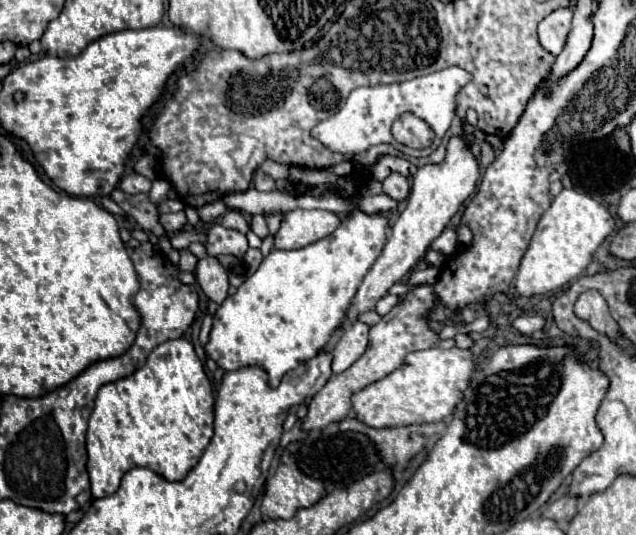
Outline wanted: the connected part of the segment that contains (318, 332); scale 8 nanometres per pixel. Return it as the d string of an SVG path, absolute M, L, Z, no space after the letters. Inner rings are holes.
M353 209L331 235L303 249L271 251L263 259L259 269L235 291L235 295L229 295L217 309L215 319L213 319L213 329L209 335L209 343L205 345L207 355L215 359L217 365L223 367L225 371L233 371L233 369L247 367L247 365L259 365L269 373L271 387L277 387L281 377L289 369L295 369L299 363L305 363L307 359L315 357L333 339L339 325L345 321L349 303L357 287L361 285L365 273L381 255L381 249L387 239L387 229L389 229L389 221L383 213L367 215L359 209ZM267 273L275 273L275 313L273 313L273 297L269 297L267 301L267 285L265 285L265 291L261 285L261 277L267 277Z

